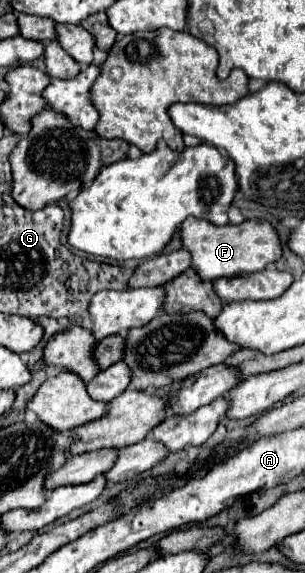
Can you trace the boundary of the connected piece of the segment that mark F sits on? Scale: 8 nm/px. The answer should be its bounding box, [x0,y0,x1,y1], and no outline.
[181,217,283,281]

